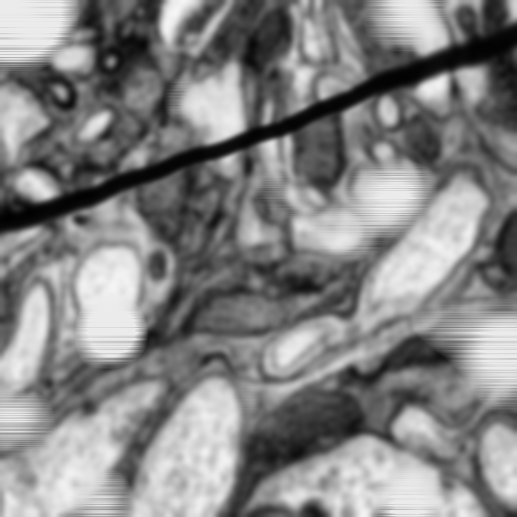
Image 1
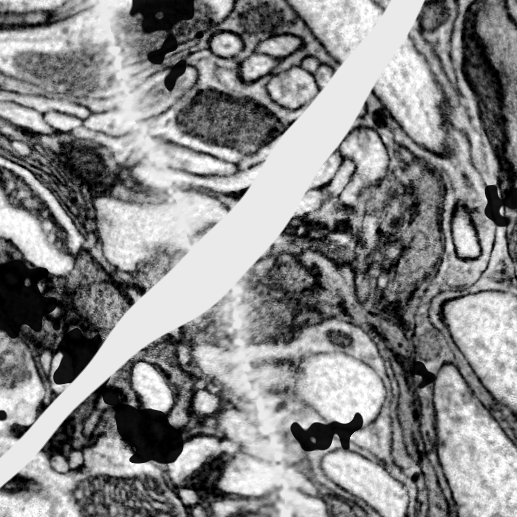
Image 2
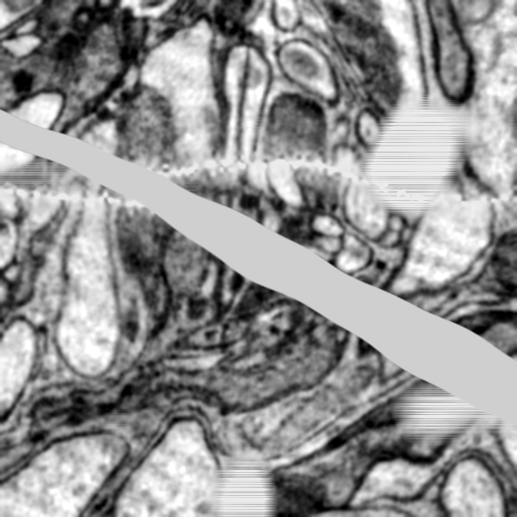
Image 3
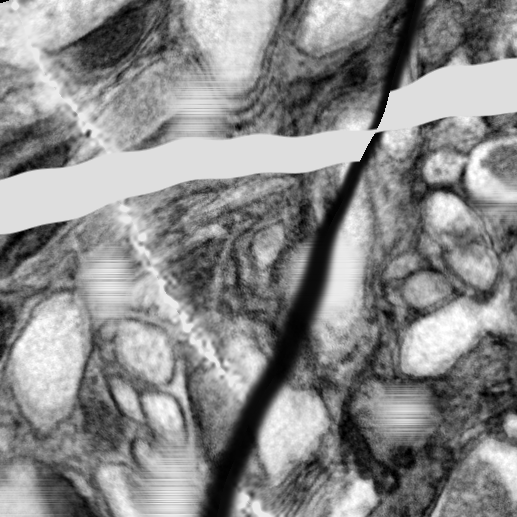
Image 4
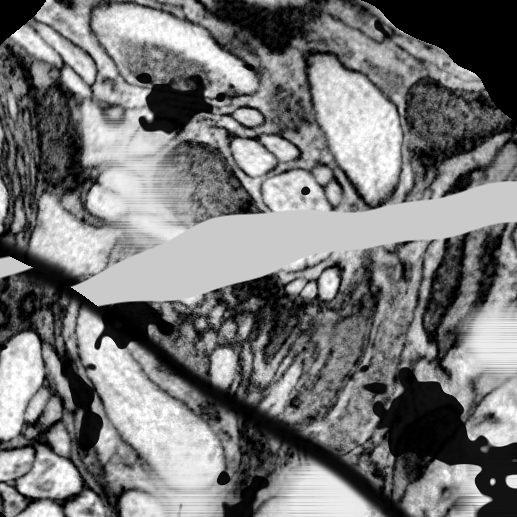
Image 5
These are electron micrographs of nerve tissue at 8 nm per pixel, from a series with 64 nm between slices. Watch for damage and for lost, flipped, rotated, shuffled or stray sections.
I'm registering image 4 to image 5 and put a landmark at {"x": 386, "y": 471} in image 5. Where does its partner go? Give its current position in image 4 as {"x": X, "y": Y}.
{"x": 154, "y": 25}

